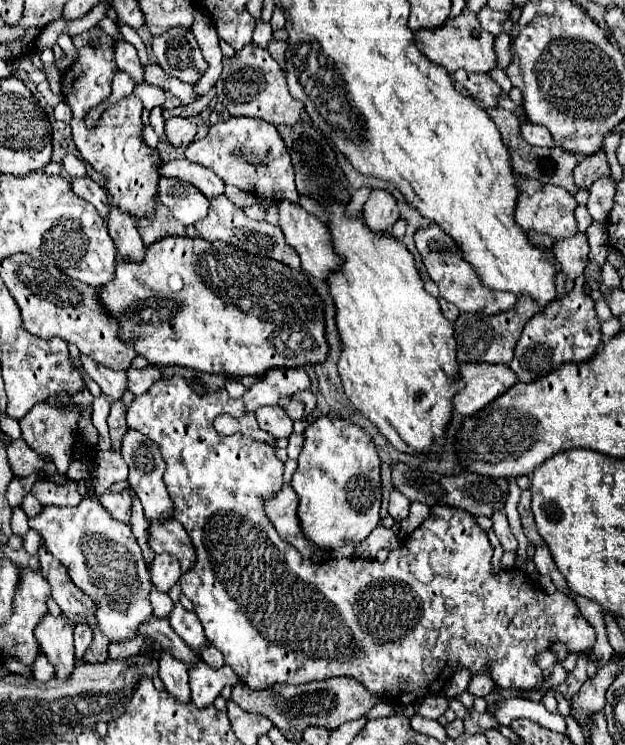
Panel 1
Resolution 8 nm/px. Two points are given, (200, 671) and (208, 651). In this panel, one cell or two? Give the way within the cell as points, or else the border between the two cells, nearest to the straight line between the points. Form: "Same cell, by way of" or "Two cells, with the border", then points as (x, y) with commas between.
Two cells, with the border (198, 656), (202, 657), (202, 659), (204, 661), (207, 661), (207, 664), (209, 664), (209, 666), (212, 667), (221, 667), (226, 663)

